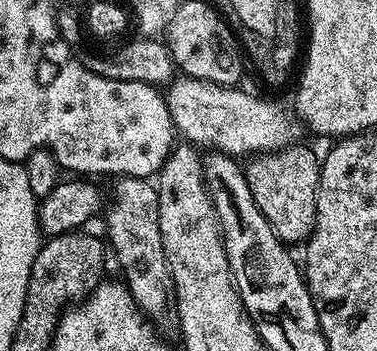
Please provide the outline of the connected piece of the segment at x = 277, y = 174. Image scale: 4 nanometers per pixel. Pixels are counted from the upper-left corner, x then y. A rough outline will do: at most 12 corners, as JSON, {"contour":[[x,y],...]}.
{"contour":[[296,145],[254,156],[247,185],[279,240],[317,226],[319,157]]}

